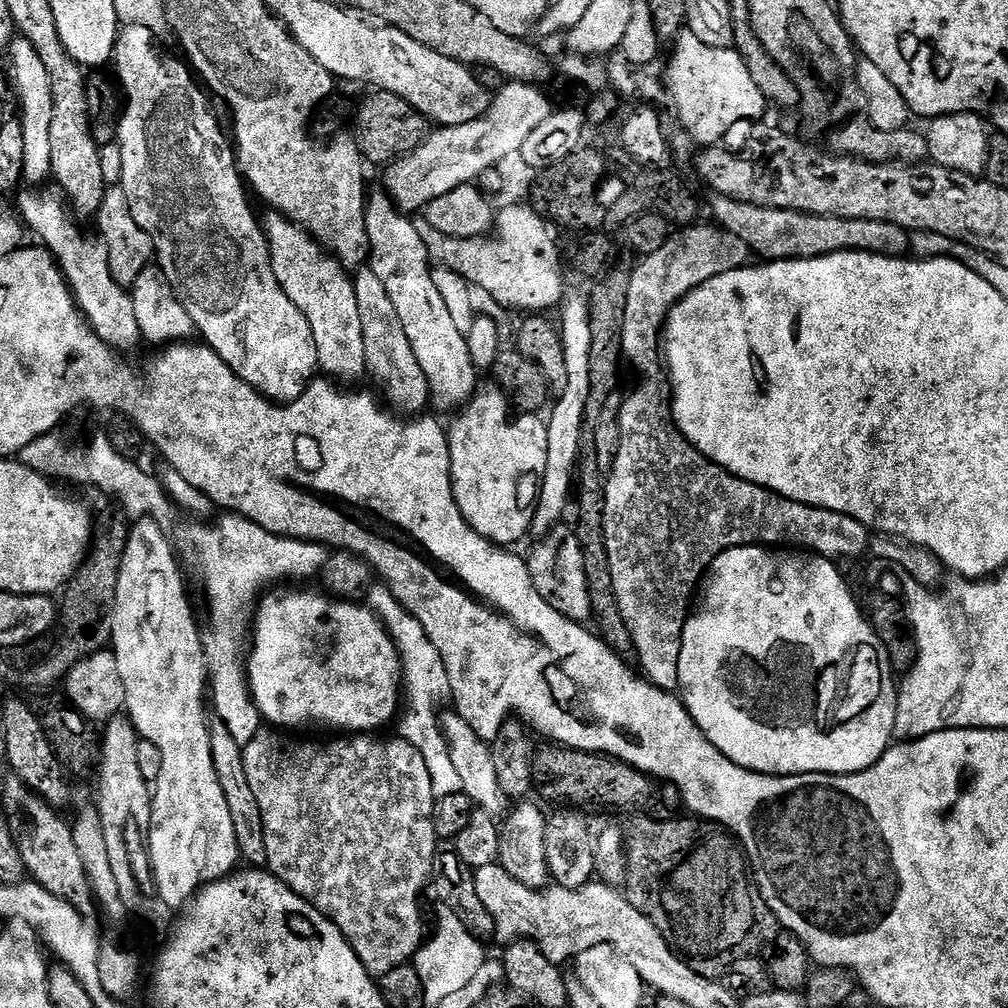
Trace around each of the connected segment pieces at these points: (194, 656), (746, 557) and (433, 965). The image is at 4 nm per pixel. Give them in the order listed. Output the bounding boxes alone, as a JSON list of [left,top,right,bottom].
[[110,519,241,910],[678,546,898,778],[414,906,486,1002]]

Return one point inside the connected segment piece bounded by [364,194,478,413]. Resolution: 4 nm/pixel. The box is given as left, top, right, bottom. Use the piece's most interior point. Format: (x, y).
(398, 256)

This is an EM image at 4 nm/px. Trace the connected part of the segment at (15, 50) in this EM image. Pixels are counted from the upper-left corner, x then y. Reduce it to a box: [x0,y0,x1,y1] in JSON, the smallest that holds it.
[10,35,54,186]

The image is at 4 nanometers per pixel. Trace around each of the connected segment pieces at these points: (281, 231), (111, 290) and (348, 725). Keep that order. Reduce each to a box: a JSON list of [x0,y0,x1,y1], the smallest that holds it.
[[262,214,368,381],[17,191,142,354],[247,592,402,734]]

